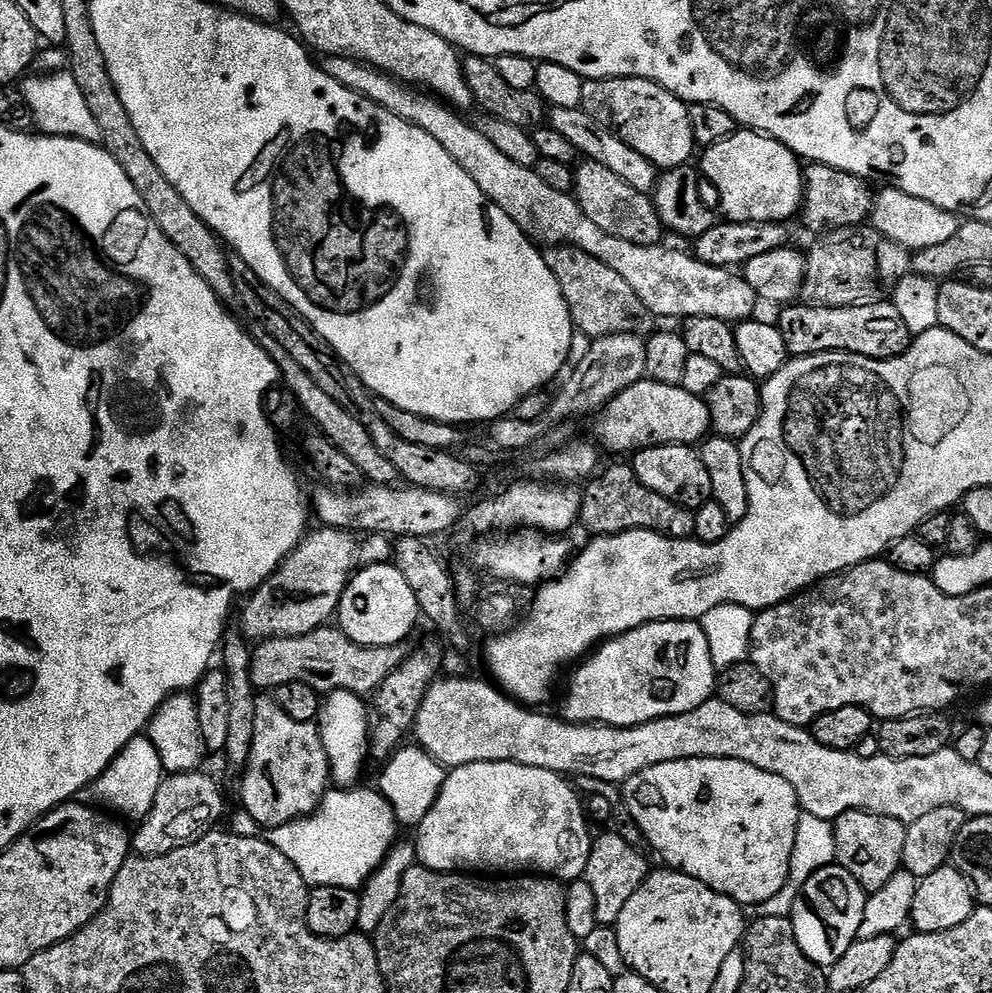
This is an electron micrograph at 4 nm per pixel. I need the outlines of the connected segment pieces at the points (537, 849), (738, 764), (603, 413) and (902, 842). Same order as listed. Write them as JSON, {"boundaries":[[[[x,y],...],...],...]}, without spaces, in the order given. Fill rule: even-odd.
{"boundaries":[[[[474,762],[461,768],[451,769],[445,775],[444,785],[434,802],[434,806],[423,818],[417,829],[418,842],[414,847],[419,863],[435,872],[459,872],[461,874],[539,874],[561,882],[571,882],[581,879],[586,870],[586,862],[590,858],[590,850],[594,839],[593,833],[588,833],[590,821],[586,815],[585,805],[575,787],[561,773],[551,772],[545,768],[522,766],[514,762]]],[[[682,758],[674,762],[662,762],[658,766],[650,766],[636,775],[632,775],[622,786],[624,801],[627,804],[630,814],[637,822],[638,827],[644,833],[644,839],[648,844],[652,843],[652,848],[660,852],[664,859],[663,863],[667,867],[686,874],[706,886],[710,886],[715,892],[720,892],[724,896],[729,896],[731,900],[736,900],[741,906],[757,906],[774,895],[782,892],[788,885],[788,875],[790,874],[790,860],[794,849],[794,838],[798,829],[798,820],[802,809],[794,786],[786,782],[786,778],[778,778],[778,774],[770,774],[766,770],[758,770],[758,766],[750,766],[750,762],[742,762],[734,758]]],[[[647,378],[626,386],[605,408],[595,413],[591,421],[595,443],[605,452],[635,454],[642,448],[663,444],[696,446],[709,435],[712,423],[705,397],[690,394],[680,386],[666,386]]],[[[853,810],[842,814],[834,821],[836,832],[835,863],[846,869],[871,894],[882,890],[896,872],[901,871],[904,859],[902,850],[906,847],[908,829],[903,822],[876,812]]]]}

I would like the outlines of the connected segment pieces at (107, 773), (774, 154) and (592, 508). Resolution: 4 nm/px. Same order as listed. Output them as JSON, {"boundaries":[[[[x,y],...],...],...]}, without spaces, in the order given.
{"boundaries":[[[[141,734],[134,737],[108,763],[102,775],[87,788],[82,789],[74,800],[77,804],[87,804],[105,813],[115,814],[117,817],[125,816],[125,818],[120,817],[125,821],[139,822],[150,814],[154,798],[158,794],[158,786],[164,781],[165,775],[162,758],[158,758],[158,750],[154,750],[147,735]]],[[[738,130],[730,138],[718,142],[714,146],[703,149],[699,171],[703,179],[716,187],[720,195],[720,208],[731,222],[781,222],[791,221],[791,216],[801,211],[804,203],[804,168],[799,156],[795,156],[782,142],[773,136],[765,136],[762,132]]],[[[631,463],[612,464],[605,472],[604,470],[605,468],[599,474],[593,475],[582,488],[584,497],[579,523],[582,528],[584,524],[586,531],[592,532],[588,534],[598,537],[613,536],[630,530],[650,530],[675,540],[693,539],[693,509],[678,506],[678,502],[670,502],[670,498],[662,498],[662,494],[654,494],[654,490],[642,486]]]]}

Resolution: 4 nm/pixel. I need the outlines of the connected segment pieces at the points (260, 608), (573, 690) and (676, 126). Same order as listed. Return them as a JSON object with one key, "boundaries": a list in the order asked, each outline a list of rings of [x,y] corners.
{"boundaries":[[[[323,526],[317,529],[317,532],[309,531],[278,570],[247,597],[248,605],[238,624],[249,641],[310,634],[316,628],[325,627],[331,621],[328,619],[337,615],[342,594],[358,564],[358,544],[351,532]]],[[[656,620],[653,624],[623,632],[605,640],[577,668],[580,669],[568,684],[563,719],[574,724],[609,724],[615,728],[629,728],[674,714],[686,714],[702,706],[713,699],[718,675],[710,658],[710,646],[706,646],[706,634],[694,620]]],[[[616,76],[612,80],[584,80],[580,107],[594,122],[610,130],[630,150],[638,150],[657,170],[677,168],[689,163],[698,145],[690,126],[688,105],[670,90],[652,80],[637,76]]]]}

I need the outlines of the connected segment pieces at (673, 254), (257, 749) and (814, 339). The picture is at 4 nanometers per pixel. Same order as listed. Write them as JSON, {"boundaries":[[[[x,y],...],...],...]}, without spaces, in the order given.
{"boundaries":[[[[351,56],[327,57],[322,67],[330,78],[334,78],[334,82],[342,82],[342,86],[390,110],[390,114],[418,126],[418,130],[426,130],[434,142],[442,142],[442,150],[446,150],[446,154],[450,154],[450,158],[454,158],[454,162],[458,162],[458,166],[462,166],[462,170],[466,170],[466,174],[478,182],[478,190],[482,190],[488,200],[493,200],[527,234],[529,240],[540,246],[572,244],[586,250],[590,258],[606,262],[606,266],[616,271],[630,285],[630,290],[642,298],[653,317],[697,316],[739,322],[755,313],[752,311],[758,305],[758,297],[743,275],[727,268],[710,266],[697,260],[695,255],[688,253],[687,256],[676,248],[664,248],[660,244],[634,246],[634,242],[622,242],[622,238],[614,238],[614,234],[598,230],[598,225],[582,214],[575,195],[546,186],[546,182],[538,178],[535,168],[510,162],[510,158],[506,158],[502,150],[497,150],[494,142],[490,142],[490,138],[486,138],[475,123],[463,120],[459,111],[439,99],[411,90],[405,83]]],[[[263,698],[257,699],[256,709],[254,710],[254,732],[252,749],[249,750],[248,764],[245,765],[242,771],[242,777],[244,781],[240,784],[240,800],[244,803],[244,808],[248,811],[248,816],[256,824],[261,824],[264,830],[269,828],[277,828],[283,824],[289,824],[295,820],[302,820],[306,816],[312,815],[313,812],[319,808],[321,802],[324,800],[324,794],[330,788],[330,769],[328,767],[328,755],[326,754],[326,746],[322,742],[320,737],[320,729],[315,723],[307,724],[306,722],[294,722],[294,718],[290,718],[288,714],[275,702],[275,699]]],[[[793,302],[779,312],[778,327],[792,358],[823,352],[857,352],[866,358],[889,360],[902,355],[914,339],[891,302],[855,304],[849,308],[817,308],[807,302]]]]}

